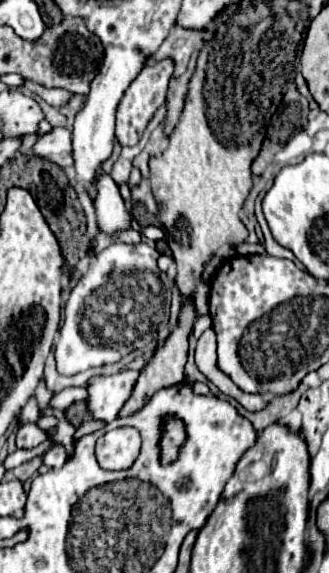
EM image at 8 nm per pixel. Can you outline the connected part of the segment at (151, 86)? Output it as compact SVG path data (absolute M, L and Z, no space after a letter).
M163 58L161 62L155 62L153 66L145 66L139 72L139 76L131 82L131 86L125 90L125 96L117 108L117 130L115 130L115 136L123 146L137 144L147 122L151 120L153 112L161 104L165 104L165 94L167 94L167 86L169 86L169 80L173 76L173 70L175 70L173 58Z

